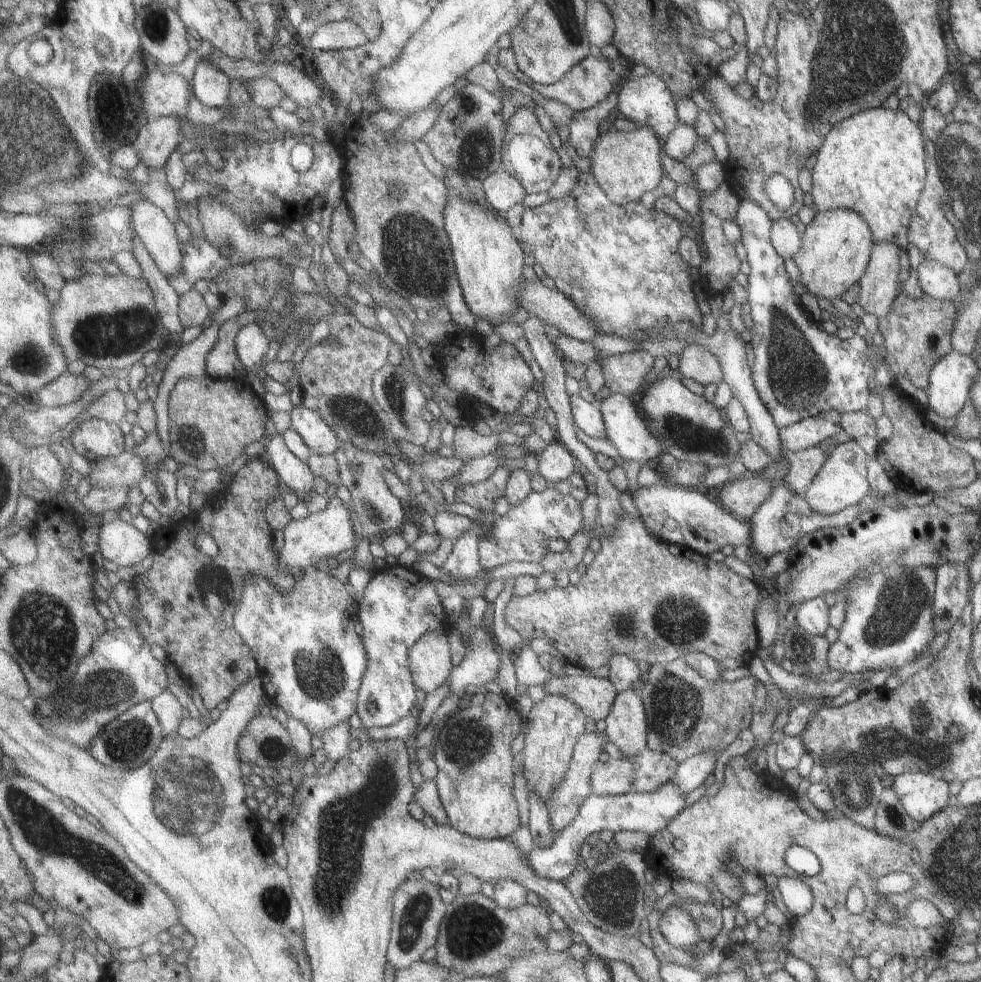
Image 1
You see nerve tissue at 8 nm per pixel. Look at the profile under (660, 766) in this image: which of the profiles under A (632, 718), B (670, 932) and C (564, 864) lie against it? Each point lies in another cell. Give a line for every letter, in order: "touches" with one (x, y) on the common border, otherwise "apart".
A: touches (638, 753)
B: apart
C: touches (649, 791)

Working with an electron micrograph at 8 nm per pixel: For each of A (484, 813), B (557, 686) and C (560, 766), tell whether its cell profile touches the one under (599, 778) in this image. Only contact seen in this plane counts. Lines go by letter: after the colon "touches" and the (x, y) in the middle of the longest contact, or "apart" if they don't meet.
A: apart
B: apart
C: apart

